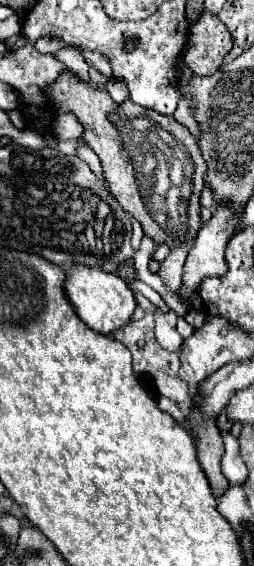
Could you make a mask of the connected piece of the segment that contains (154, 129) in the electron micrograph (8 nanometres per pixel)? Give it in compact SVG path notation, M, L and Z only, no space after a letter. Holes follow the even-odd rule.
M64 72L58 76L58 80L50 86L50 100L52 106L58 112L74 112L78 120L84 124L84 142L98 154L104 176L108 182L110 194L118 200L118 204L132 214L144 228L148 236L152 236L158 244L166 242L170 248L178 248L184 242L194 242L196 232L200 230L200 214L198 214L198 198L200 190L204 188L204 174L206 174L206 162L198 150L196 138L178 124L172 116L162 116L160 112L142 108L132 102L116 104L108 92L94 90L86 84L82 84L72 72ZM158 130L172 134L176 140L184 140L188 146L188 154L194 164L194 176L192 176L192 194L188 200L186 218L182 218L180 212L174 212L168 208L166 202L160 200L156 192L156 168L158 158L154 148L146 148L148 140L158 140Z

